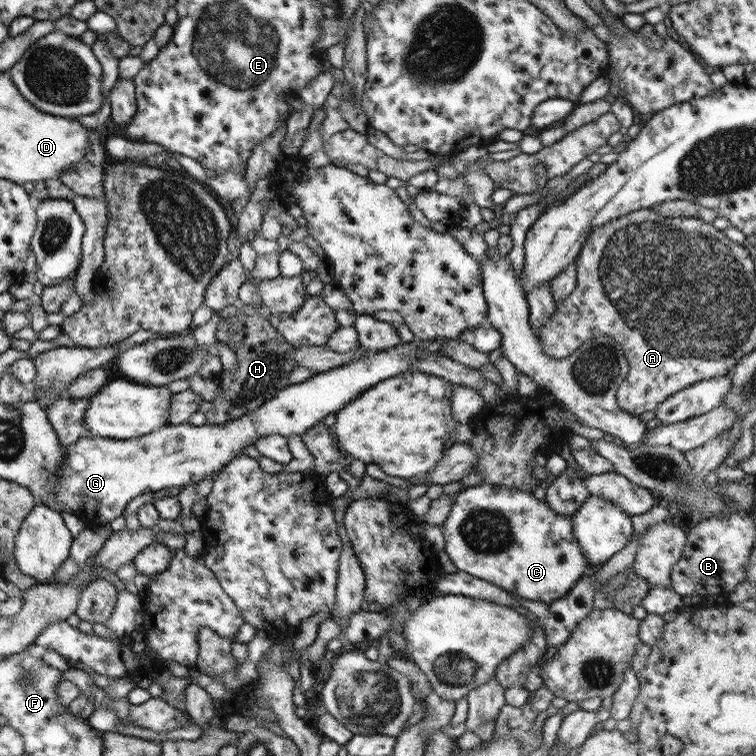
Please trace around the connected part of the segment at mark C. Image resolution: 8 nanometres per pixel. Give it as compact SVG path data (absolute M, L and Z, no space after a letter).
M480 482L463 488L454 495L449 514L441 526L444 550L457 571L491 583L506 592L515 591L527 600L552 603L582 577L587 567L572 533L571 516L558 515L545 500L537 499L532 492L515 487Z

